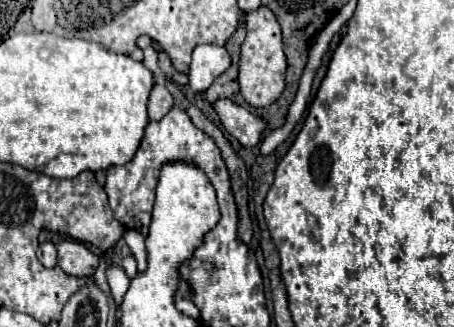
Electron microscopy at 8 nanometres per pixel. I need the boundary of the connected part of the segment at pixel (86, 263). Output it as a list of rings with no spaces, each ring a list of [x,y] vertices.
[[[64,240],[58,246],[58,266],[72,276],[92,276],[96,270],[96,254],[78,240]]]

